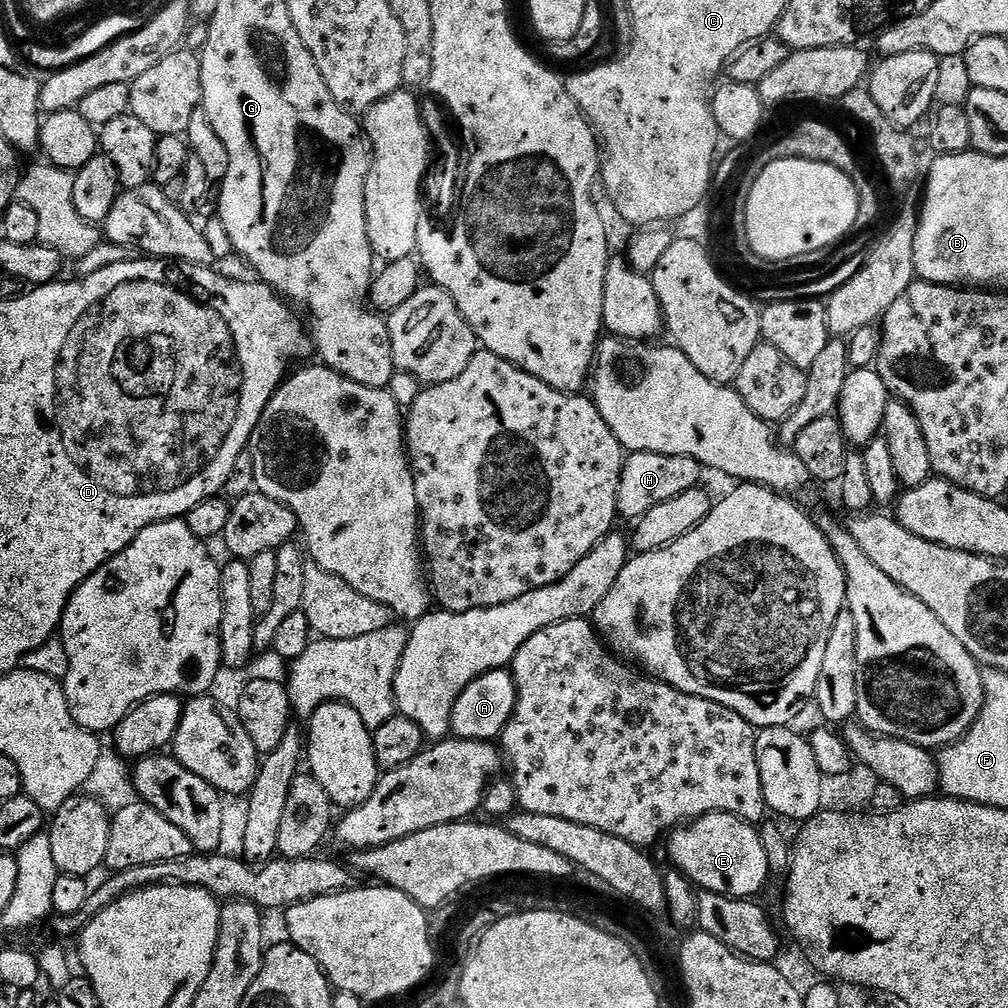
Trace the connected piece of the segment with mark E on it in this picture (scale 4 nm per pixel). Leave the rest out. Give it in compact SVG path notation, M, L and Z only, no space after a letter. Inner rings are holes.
M711 812L675 829L667 840L671 867L691 880L697 889L723 896L756 898L770 880L759 831L747 820L725 812Z

